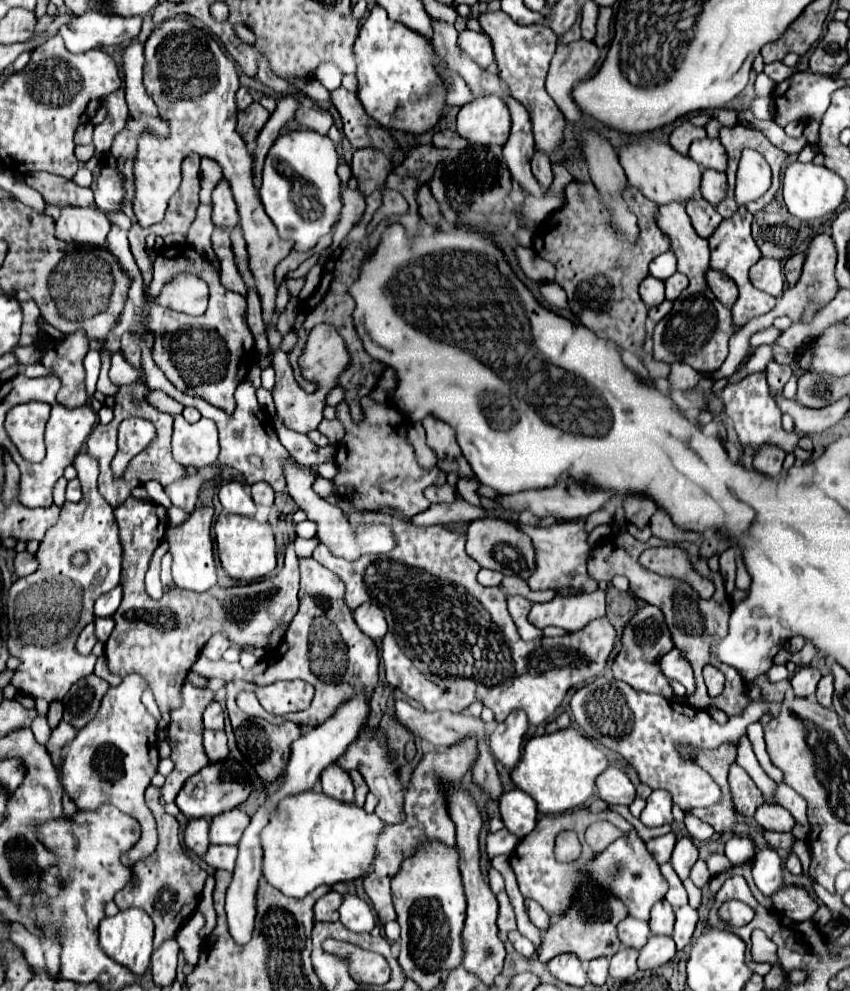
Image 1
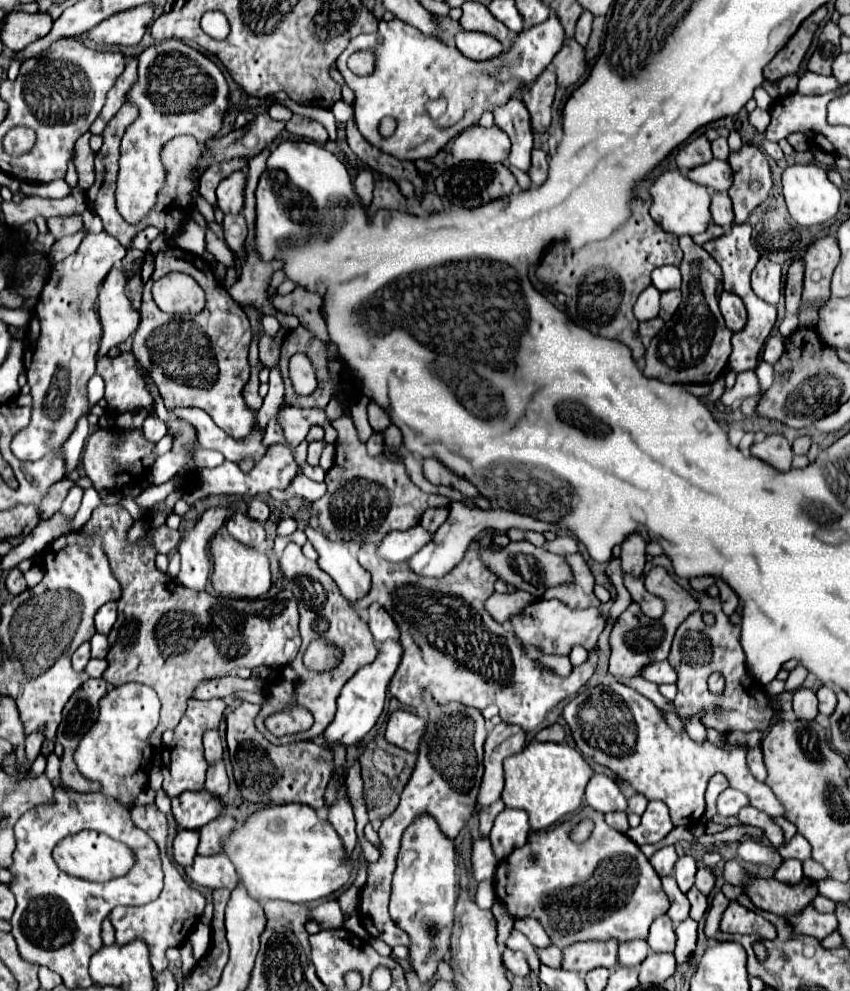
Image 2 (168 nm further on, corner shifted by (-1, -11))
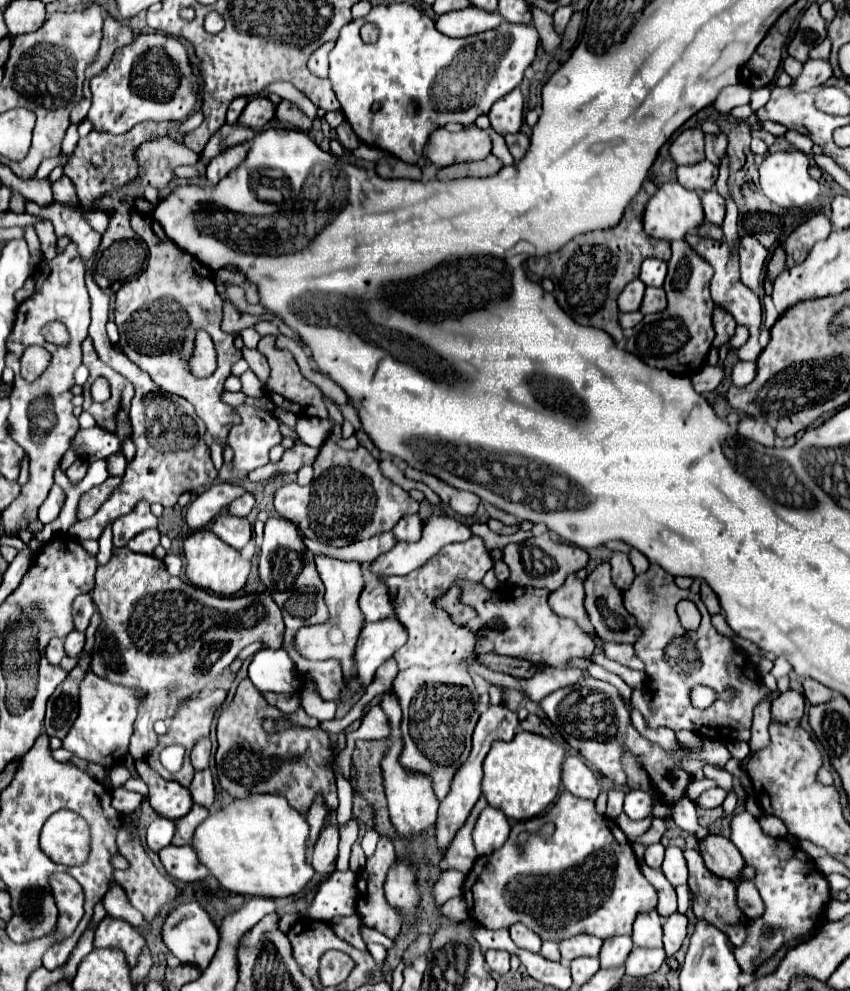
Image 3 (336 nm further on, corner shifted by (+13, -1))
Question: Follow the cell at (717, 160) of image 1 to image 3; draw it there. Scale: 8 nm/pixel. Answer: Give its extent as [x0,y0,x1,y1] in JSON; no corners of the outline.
[676,160,718,192]

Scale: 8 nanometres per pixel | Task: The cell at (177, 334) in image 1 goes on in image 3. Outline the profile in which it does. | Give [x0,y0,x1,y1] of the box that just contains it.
[114,208,242,448]

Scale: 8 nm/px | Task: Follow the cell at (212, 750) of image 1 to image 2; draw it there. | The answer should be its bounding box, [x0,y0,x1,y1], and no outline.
[206,760,228,798]

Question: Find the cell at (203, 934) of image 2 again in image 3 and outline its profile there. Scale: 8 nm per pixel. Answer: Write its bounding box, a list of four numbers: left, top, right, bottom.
[162,902,220,970]

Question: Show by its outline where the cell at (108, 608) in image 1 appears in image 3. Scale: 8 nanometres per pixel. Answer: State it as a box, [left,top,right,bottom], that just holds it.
[72,594,94,632]

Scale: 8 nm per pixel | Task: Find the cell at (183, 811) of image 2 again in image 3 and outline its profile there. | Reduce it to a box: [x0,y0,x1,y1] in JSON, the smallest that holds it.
[136,758,192,820]

